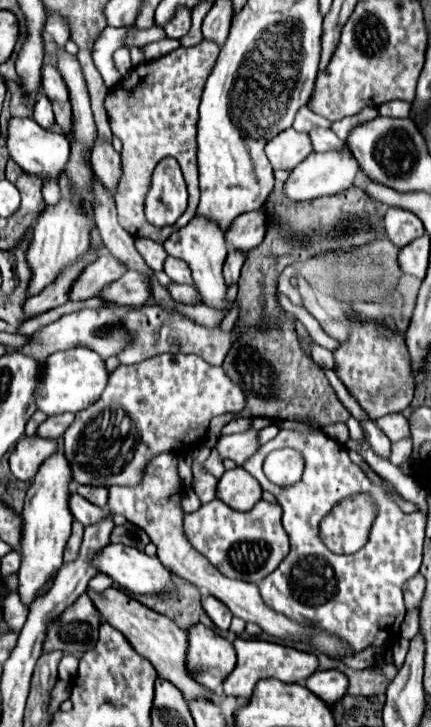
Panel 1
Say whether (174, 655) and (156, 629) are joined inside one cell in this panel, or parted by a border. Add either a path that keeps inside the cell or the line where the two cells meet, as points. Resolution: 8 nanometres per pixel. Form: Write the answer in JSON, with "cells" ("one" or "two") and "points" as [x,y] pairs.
{"cells":"one","points":[[169,640]]}

